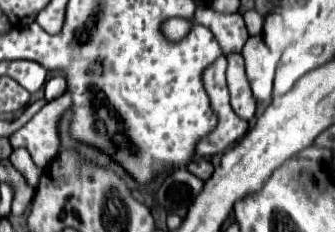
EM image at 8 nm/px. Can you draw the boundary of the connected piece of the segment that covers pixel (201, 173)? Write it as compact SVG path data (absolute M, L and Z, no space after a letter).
M198 159L198 161L192 161L188 167L186 167L190 173L194 173L198 179L202 179L202 181L206 181L206 179L210 179L210 175L214 173L214 165L210 163L210 161L206 161L206 159Z

